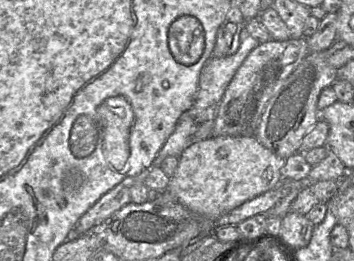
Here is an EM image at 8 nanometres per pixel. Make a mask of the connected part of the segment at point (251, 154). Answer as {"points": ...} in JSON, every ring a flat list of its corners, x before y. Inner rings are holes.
{"points":[[254,135,210,136,204,140,192,141,178,158,177,169,164,192,172,194,188,210,203,220,216,220,245,201,275,188,281,181,280,168,285,162,283,158,265,148]]}

